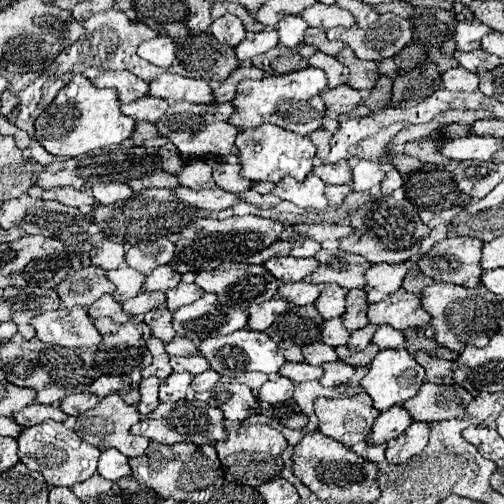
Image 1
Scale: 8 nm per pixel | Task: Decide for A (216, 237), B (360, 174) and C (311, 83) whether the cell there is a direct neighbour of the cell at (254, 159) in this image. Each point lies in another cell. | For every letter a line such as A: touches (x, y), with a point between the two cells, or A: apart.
A: apart
B: apart
C: touches (276, 125)

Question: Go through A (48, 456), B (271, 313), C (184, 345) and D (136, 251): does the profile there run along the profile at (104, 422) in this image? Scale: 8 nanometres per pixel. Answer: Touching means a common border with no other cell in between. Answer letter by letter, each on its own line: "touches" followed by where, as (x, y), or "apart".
A: touches (86, 441)
B: apart
C: apart
D: apart

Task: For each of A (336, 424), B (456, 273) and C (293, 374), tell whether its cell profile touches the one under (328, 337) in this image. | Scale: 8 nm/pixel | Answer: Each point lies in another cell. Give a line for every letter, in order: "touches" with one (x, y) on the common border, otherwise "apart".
A: apart
B: apart
C: apart

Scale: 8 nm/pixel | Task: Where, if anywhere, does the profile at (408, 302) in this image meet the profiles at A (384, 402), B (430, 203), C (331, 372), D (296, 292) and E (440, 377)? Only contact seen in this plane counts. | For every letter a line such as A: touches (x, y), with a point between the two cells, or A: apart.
A: apart
B: apart
C: apart
D: apart
E: apart

